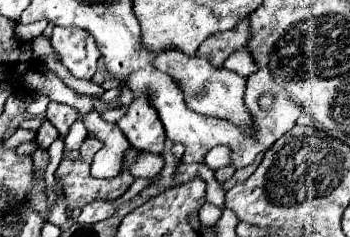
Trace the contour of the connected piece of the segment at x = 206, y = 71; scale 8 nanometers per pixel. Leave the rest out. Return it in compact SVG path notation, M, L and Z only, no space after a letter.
M166 49L166 51L156 53L154 67L168 73L170 77L174 77L176 85L184 93L186 105L192 111L202 113L202 115L212 115L212 117L224 117L224 119L236 123L238 127L242 127L244 131L246 131L246 127L250 127L250 113L242 105L242 95L244 95L244 85L246 85L244 77L240 77L224 67L214 67L210 63L210 59L206 59L206 57L186 55L178 49Z

